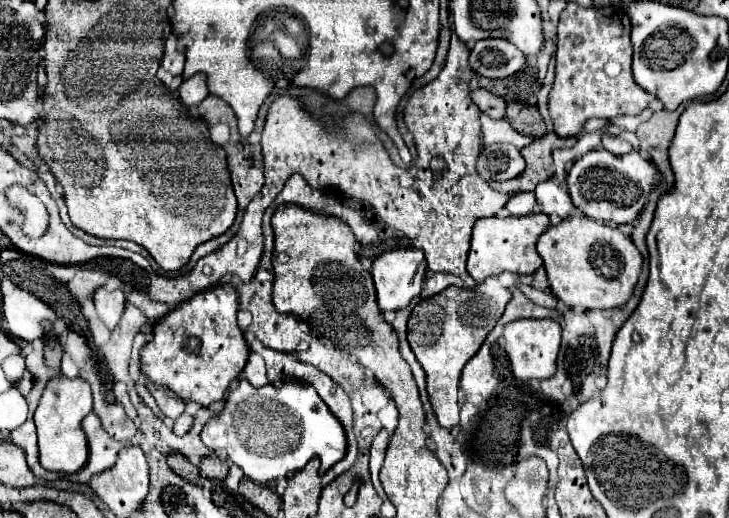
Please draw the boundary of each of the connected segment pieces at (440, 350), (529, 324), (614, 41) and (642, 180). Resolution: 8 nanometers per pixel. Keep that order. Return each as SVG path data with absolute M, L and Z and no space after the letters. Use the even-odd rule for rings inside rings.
M487 278L475 288L451 286L437 296L421 300L407 322L409 344L417 360L427 372L427 392L433 404L435 416L443 428L453 428L459 424L459 378L463 366L477 354L487 334L495 328L507 302L511 300L509 288L501 286L497 278Z
M515 320L503 330L505 352L511 362L511 372L517 380L545 380L555 374L557 354L561 346L561 326L557 320Z
M569 2L561 12L557 36L555 84L549 92L549 116L557 136L577 136L589 118L641 114L655 98L633 80L631 22L623 8L583 8Z
M591 150L573 164L567 176L567 186L573 204L583 210L585 216L607 224L633 222L643 212L651 190L659 182L663 182L659 168L653 162L641 158L639 152L615 156L607 150Z

